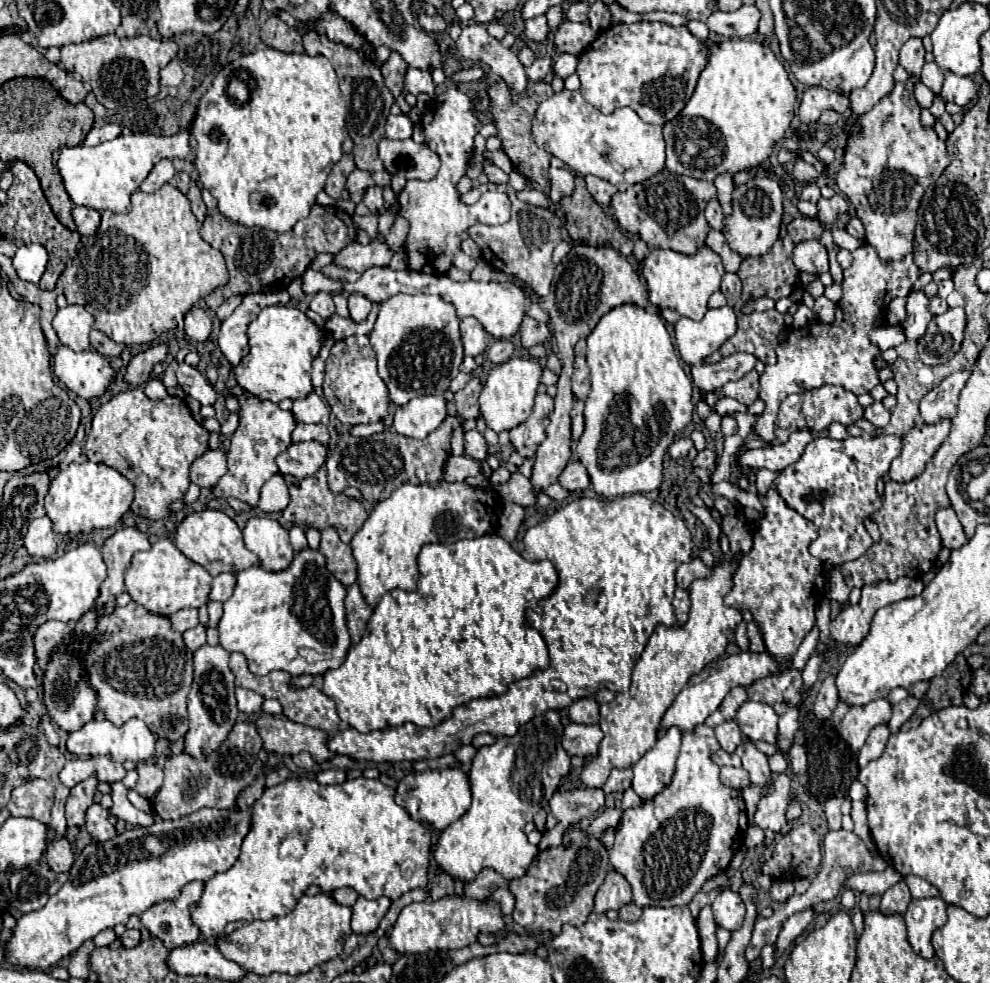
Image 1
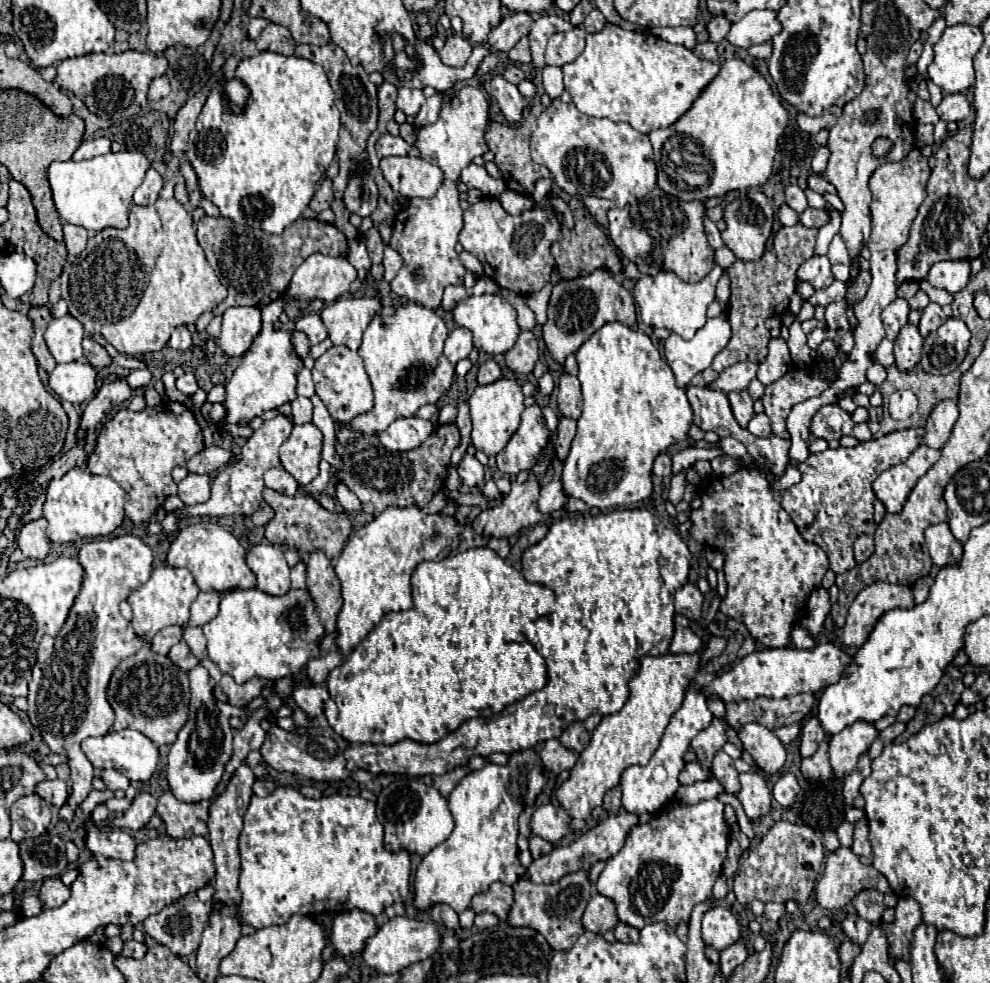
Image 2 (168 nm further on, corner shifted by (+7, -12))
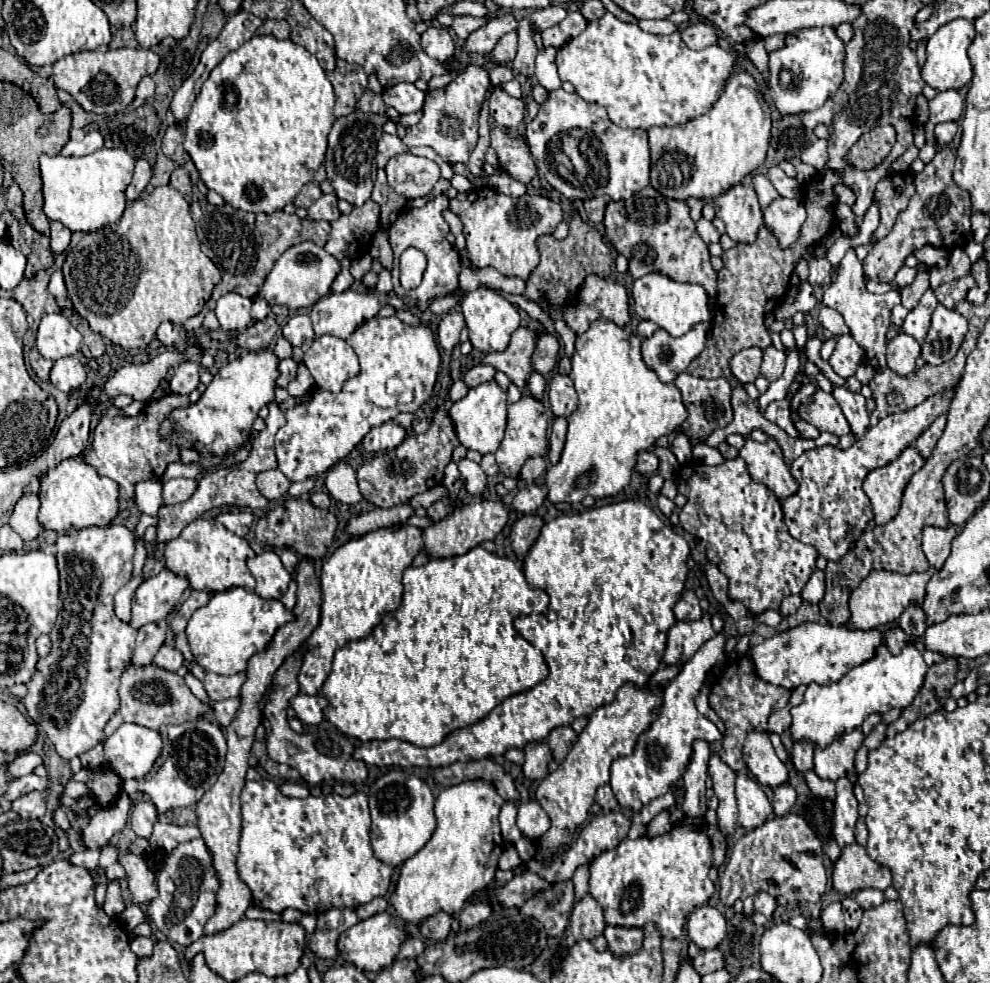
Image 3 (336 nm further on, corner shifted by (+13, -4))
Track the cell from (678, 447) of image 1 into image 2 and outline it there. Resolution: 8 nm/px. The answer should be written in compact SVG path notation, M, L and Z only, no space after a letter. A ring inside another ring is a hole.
M661 452L657 456L657 460L655 460L655 474L657 476L669 476L671 474L671 462L667 462L667 460L671 460L671 458L665 452Z

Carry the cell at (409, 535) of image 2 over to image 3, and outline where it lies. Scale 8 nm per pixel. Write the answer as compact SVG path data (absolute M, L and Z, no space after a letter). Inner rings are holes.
M405 526L399 530L381 528L363 534L359 540L349 540L339 546L333 556L323 564L321 570L321 620L319 626L307 640L307 652L299 670L299 690L315 696L327 674L331 672L331 660L337 648L347 642L367 638L371 630L381 622L383 614L393 612L401 606L403 584L401 576L413 558L421 550L421 530Z

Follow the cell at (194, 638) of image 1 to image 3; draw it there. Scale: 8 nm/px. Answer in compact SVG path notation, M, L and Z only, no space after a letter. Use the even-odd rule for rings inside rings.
M161 646L159 652L155 654L153 658L153 664L163 668L163 670L169 670L169 672L177 672L181 666L183 666L183 654L173 648L173 646Z

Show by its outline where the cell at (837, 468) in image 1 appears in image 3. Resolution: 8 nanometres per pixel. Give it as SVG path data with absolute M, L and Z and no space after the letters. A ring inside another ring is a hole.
M943 390L941 394L935 394L921 402L919 406L889 414L887 418L879 420L877 426L871 426L863 438L859 438L849 450L837 450L835 446L823 446L815 450L803 452L793 464L791 474L799 482L797 494L787 498L783 502L783 514L785 524L789 528L789 534L803 544L811 544L823 558L827 560L839 560L843 554L847 554L849 544L855 542L861 534L867 522L873 518L869 498L865 496L861 484L865 476L881 466L887 466L889 462L897 460L899 454L911 446L921 432L925 432L931 422L949 410L949 398L953 398L955 390Z

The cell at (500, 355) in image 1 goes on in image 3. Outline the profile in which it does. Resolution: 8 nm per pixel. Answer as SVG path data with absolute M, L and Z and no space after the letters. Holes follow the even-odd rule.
M479 364L479 366L473 366L473 368L465 374L463 380L465 380L465 384L467 384L469 388L475 388L475 386L479 386L479 384L483 384L483 382L491 382L493 376L495 376L495 370L493 370L491 366Z

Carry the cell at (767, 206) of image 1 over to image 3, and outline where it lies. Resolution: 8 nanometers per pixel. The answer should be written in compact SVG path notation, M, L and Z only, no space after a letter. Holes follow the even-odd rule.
M737 184L713 202L717 218L725 222L727 234L735 242L751 244L763 224L763 212L751 184Z

